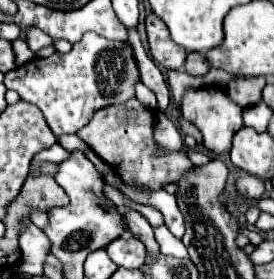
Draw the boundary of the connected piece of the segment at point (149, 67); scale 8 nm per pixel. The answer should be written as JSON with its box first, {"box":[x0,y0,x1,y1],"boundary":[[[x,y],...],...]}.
{"box":[127,29,170,113],"boundary":[[[129,29],[127,33],[129,33],[129,43],[131,43],[133,51],[135,51],[137,63],[139,63],[141,81],[143,81],[149,89],[153,89],[153,93],[155,93],[159,105],[159,112],[166,113],[167,109],[165,109],[165,107],[168,107],[170,103],[168,84],[161,71],[157,69],[157,65],[147,57],[147,53],[145,53],[141,41],[139,41],[139,33],[137,33],[137,29]]]}

